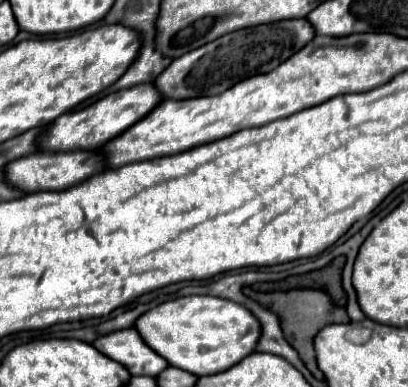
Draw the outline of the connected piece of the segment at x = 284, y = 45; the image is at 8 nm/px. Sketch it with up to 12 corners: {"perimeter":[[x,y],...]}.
{"perimeter":[[307,19],[223,35],[155,79],[163,99],[219,95],[273,71],[315,33]]}

